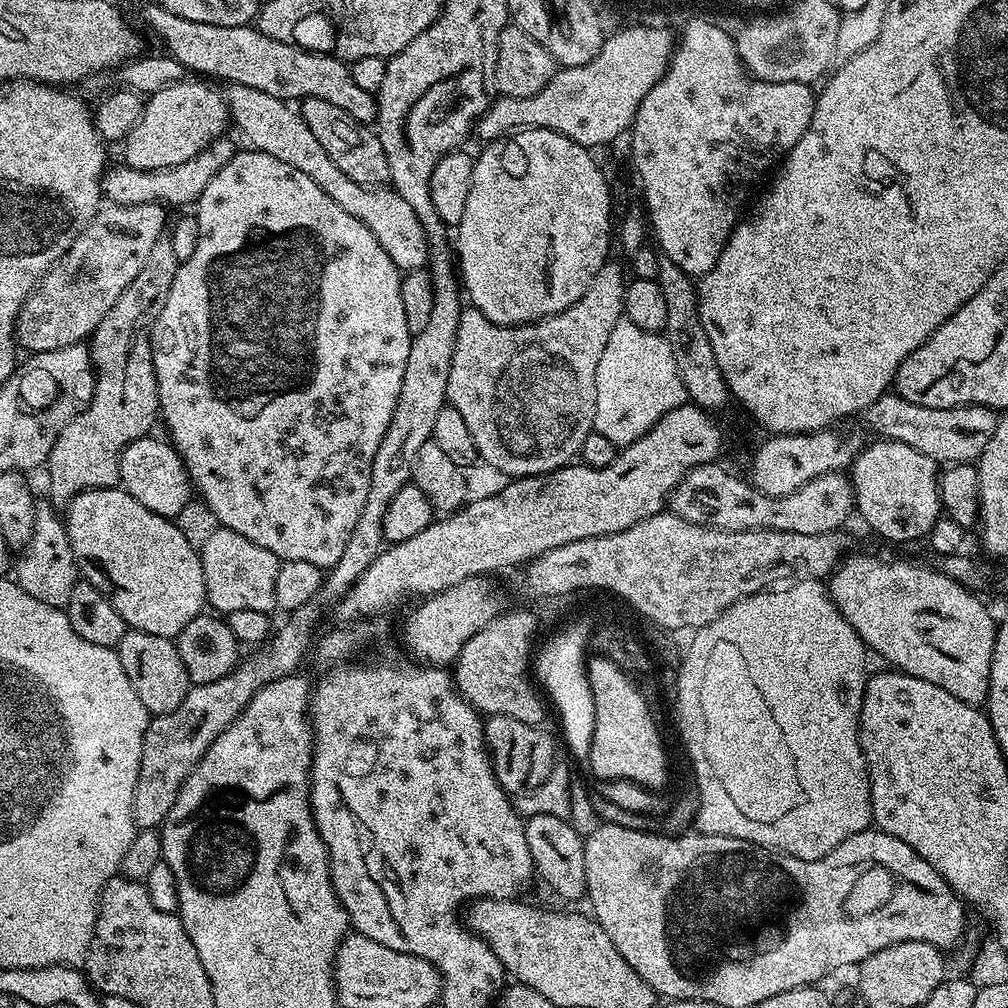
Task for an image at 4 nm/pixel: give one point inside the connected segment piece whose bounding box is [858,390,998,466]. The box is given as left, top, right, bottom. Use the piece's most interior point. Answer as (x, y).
(949, 436)

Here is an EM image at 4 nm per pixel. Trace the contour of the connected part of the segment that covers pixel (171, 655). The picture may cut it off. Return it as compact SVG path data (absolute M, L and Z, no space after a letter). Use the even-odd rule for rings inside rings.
M135 630L125 631L118 645L122 670L126 670L126 678L130 678L130 686L134 686L134 694L142 698L142 706L152 716L170 714L178 702L186 698L189 690L186 666L182 666L182 658L178 658L175 639L158 634L146 634Z

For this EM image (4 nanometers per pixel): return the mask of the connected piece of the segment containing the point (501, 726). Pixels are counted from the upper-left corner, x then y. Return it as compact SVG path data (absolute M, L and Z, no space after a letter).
M490 716L484 720L484 744L488 747L492 769L502 790L513 798L534 790L534 786L542 786L558 763L556 744L551 734L544 730L509 716Z

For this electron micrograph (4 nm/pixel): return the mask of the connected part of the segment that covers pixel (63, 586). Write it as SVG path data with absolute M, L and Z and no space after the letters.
M44 508L39 509L36 513L34 534L17 559L14 568L14 578L32 598L36 598L40 602L45 602L48 606L63 609L67 607L73 586L79 581L80 575L77 570L77 562L73 551L69 546L67 529L61 519L60 521L56 520L55 516L50 511L44 510Z

